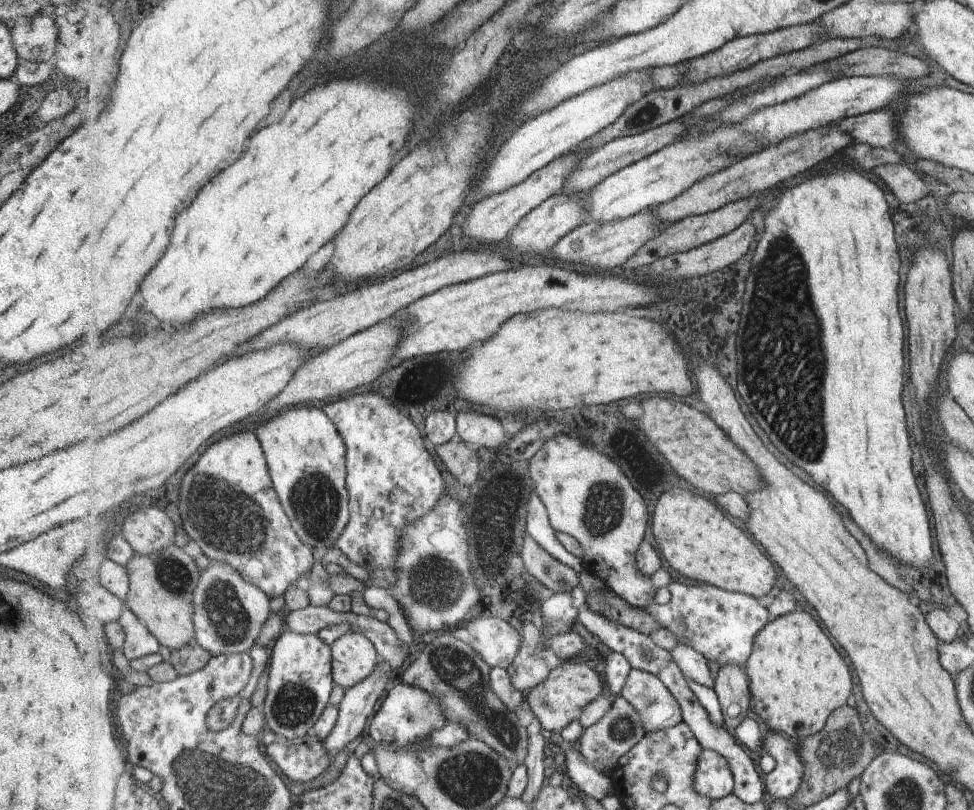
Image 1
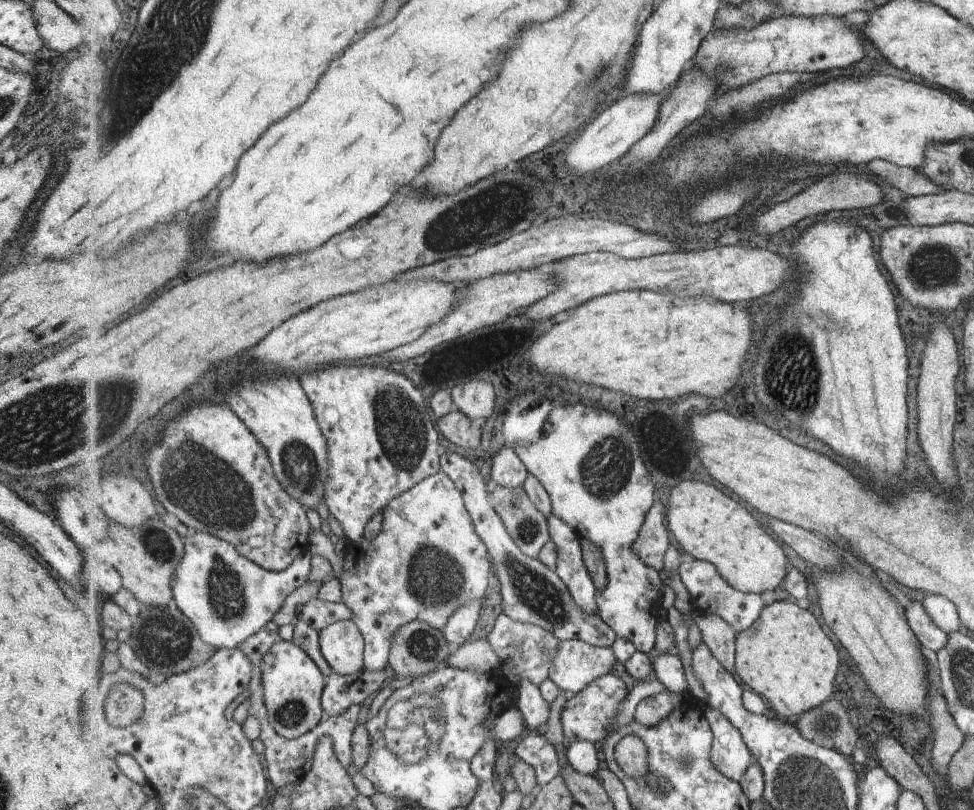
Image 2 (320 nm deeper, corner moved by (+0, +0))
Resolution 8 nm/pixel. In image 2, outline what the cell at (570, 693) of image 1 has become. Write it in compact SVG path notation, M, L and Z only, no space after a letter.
M609 673L598 678L585 690L566 701L562 715L563 734L568 737L571 743L593 741L598 745L603 744L603 741L611 736L622 702L630 692L627 684L615 674Z

